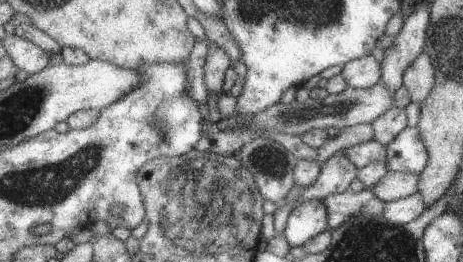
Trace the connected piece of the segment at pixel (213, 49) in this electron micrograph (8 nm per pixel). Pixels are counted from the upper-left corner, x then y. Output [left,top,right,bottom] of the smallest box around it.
[205,43,233,97]

